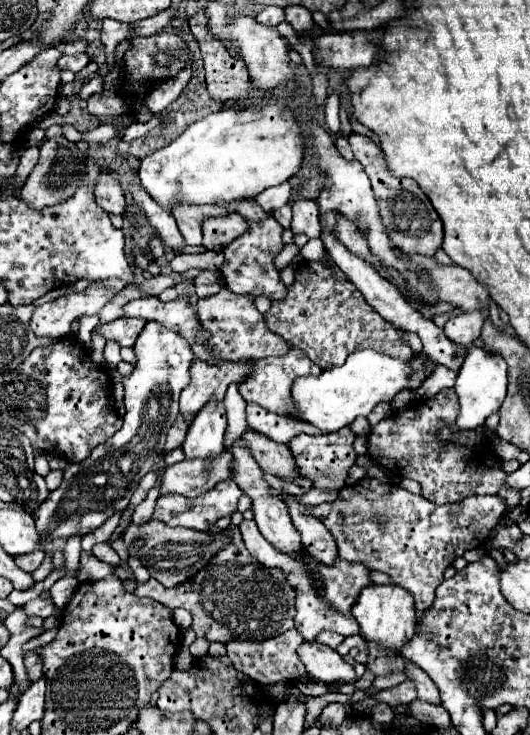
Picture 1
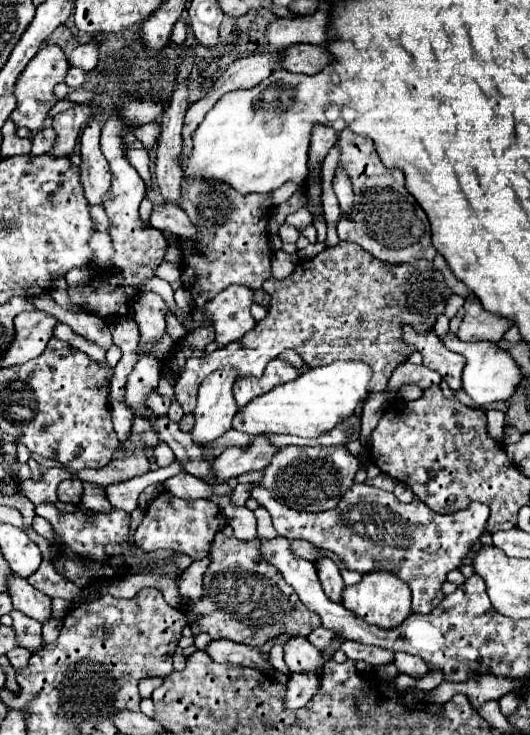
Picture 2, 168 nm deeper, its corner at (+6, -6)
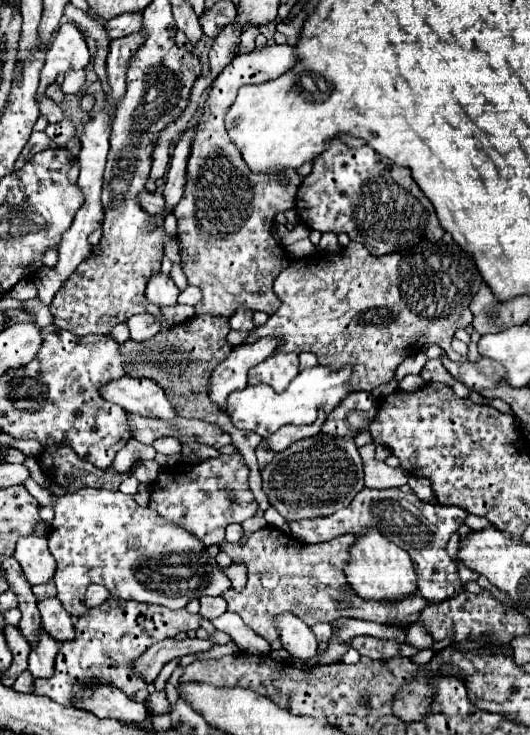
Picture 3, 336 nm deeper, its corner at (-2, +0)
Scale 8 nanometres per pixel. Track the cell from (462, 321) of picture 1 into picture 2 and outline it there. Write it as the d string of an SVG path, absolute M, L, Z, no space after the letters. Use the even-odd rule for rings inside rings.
M475 295L465 297L465 317L457 337L463 341L501 341L505 331L513 325L509 317L499 317L481 307Z

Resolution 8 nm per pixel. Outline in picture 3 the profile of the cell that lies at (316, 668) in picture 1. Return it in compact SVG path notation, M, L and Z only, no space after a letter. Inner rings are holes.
M279 615L277 619L279 639L283 647L297 659L311 659L317 655L317 639L313 631L295 615Z

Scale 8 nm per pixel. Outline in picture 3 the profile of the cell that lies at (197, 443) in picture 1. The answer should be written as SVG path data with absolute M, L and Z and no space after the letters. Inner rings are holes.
M263 337L251 345L237 345L233 347L231 355L221 361L209 379L209 399L221 409L221 413L229 415L227 399L233 391L243 389L247 381L247 371L271 357L277 349L277 341L273 337Z

